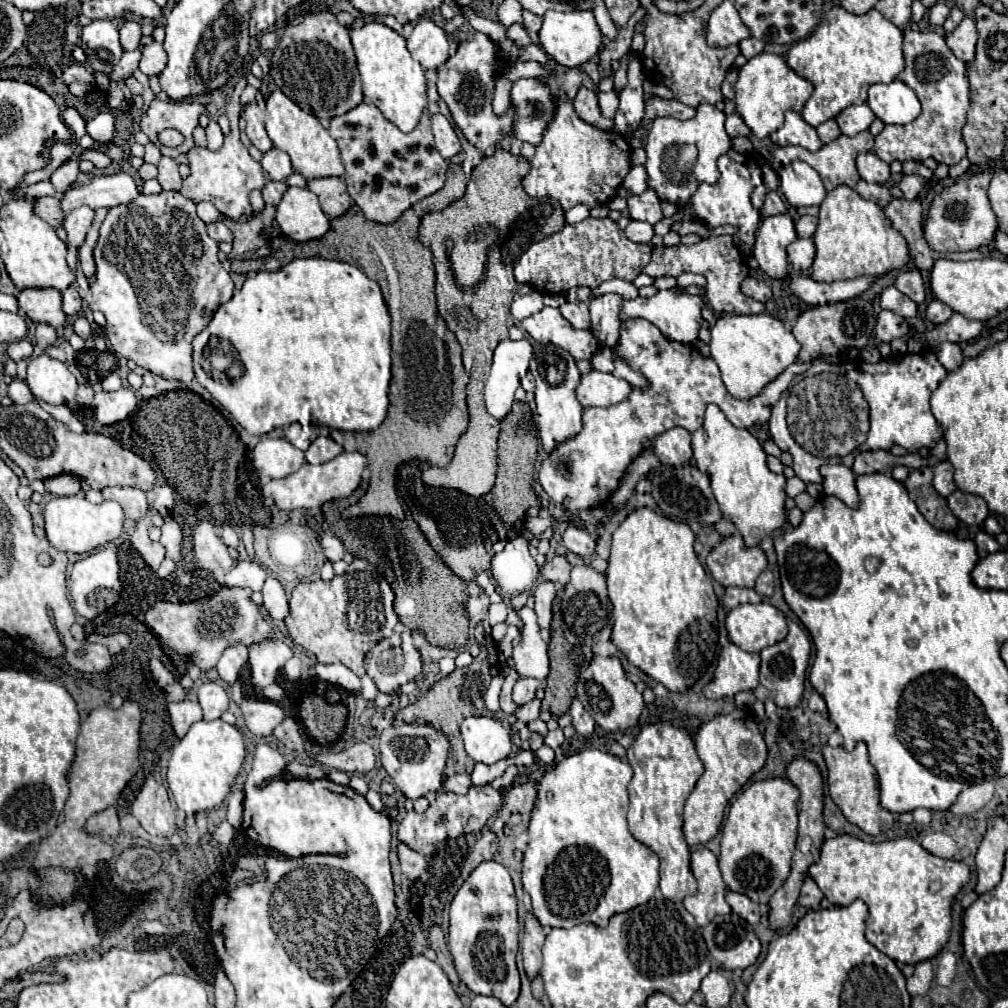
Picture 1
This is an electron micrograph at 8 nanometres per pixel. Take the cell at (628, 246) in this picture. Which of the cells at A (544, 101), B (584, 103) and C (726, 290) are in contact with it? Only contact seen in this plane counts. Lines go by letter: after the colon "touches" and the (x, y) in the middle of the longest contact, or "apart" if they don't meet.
A: apart
B: apart
C: touches (649, 259)

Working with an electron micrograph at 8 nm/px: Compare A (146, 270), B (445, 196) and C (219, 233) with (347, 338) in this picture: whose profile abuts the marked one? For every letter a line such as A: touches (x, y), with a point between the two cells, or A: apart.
A: touches (202, 329)
B: touches (390, 342)
C: apart

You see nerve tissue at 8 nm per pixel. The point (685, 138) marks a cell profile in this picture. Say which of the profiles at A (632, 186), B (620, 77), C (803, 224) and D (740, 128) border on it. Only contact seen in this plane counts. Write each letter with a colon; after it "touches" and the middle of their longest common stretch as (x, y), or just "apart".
A: touches (647, 175)
B: apart
C: apart
D: touches (724, 127)

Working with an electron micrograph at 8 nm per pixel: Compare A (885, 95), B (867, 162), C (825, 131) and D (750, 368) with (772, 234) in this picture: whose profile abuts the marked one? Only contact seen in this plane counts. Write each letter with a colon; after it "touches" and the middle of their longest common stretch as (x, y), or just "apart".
A: apart
B: apart
C: apart
D: apart

